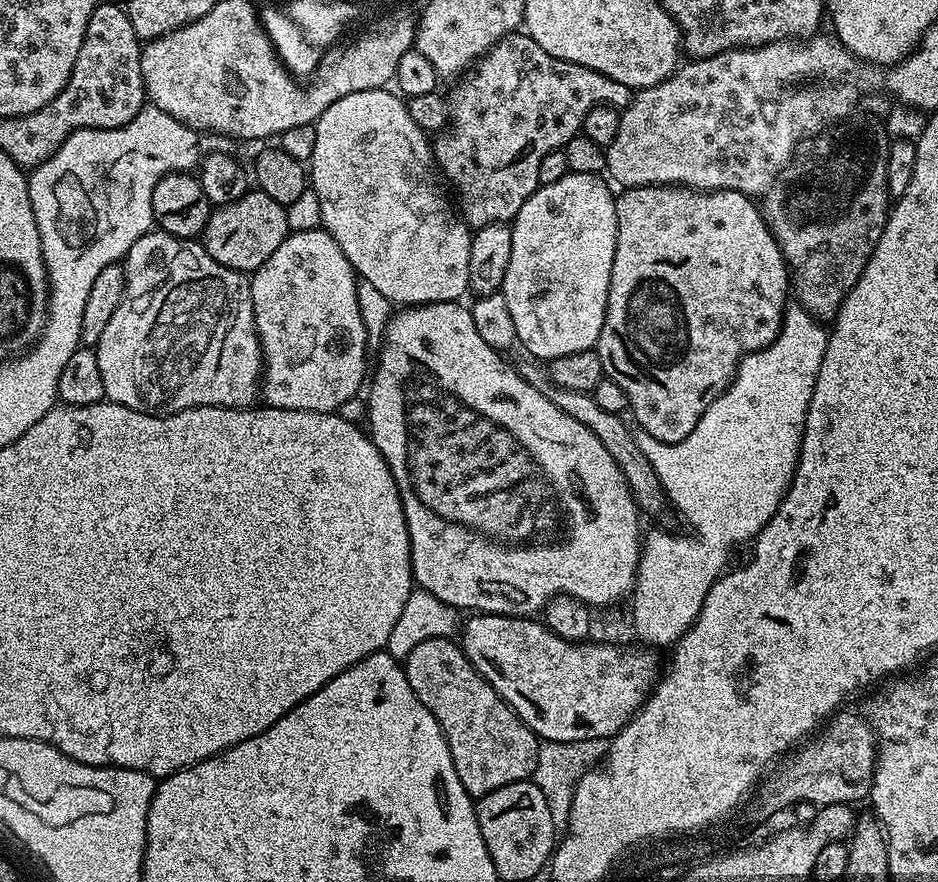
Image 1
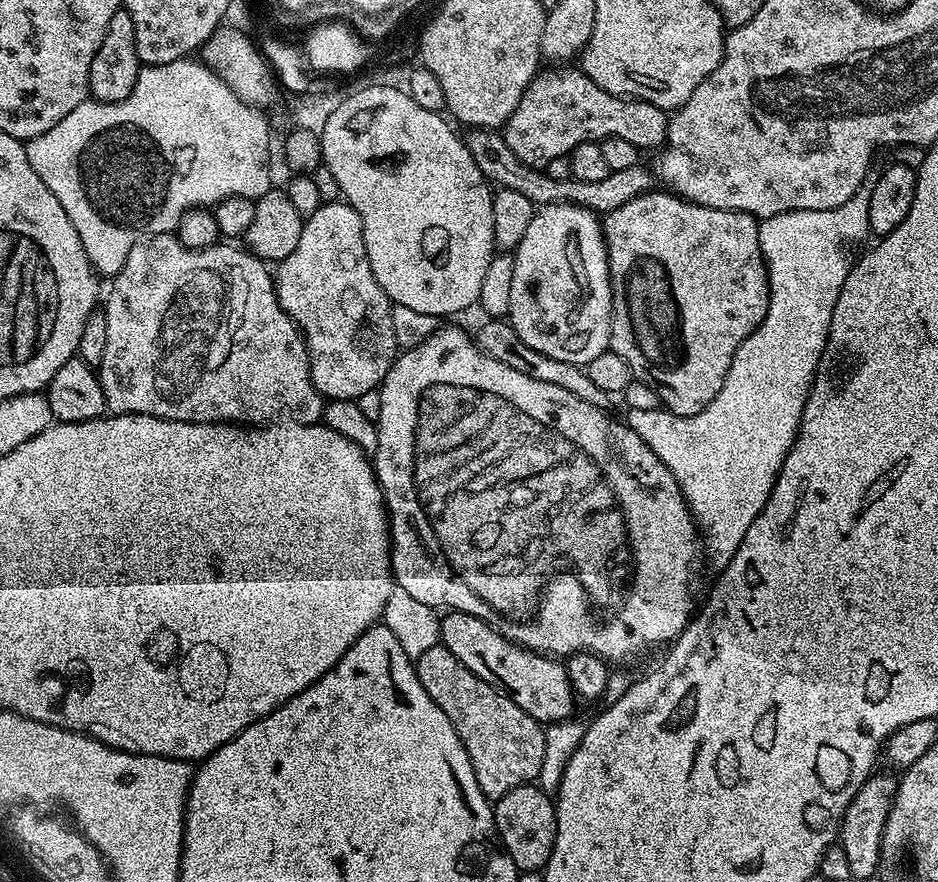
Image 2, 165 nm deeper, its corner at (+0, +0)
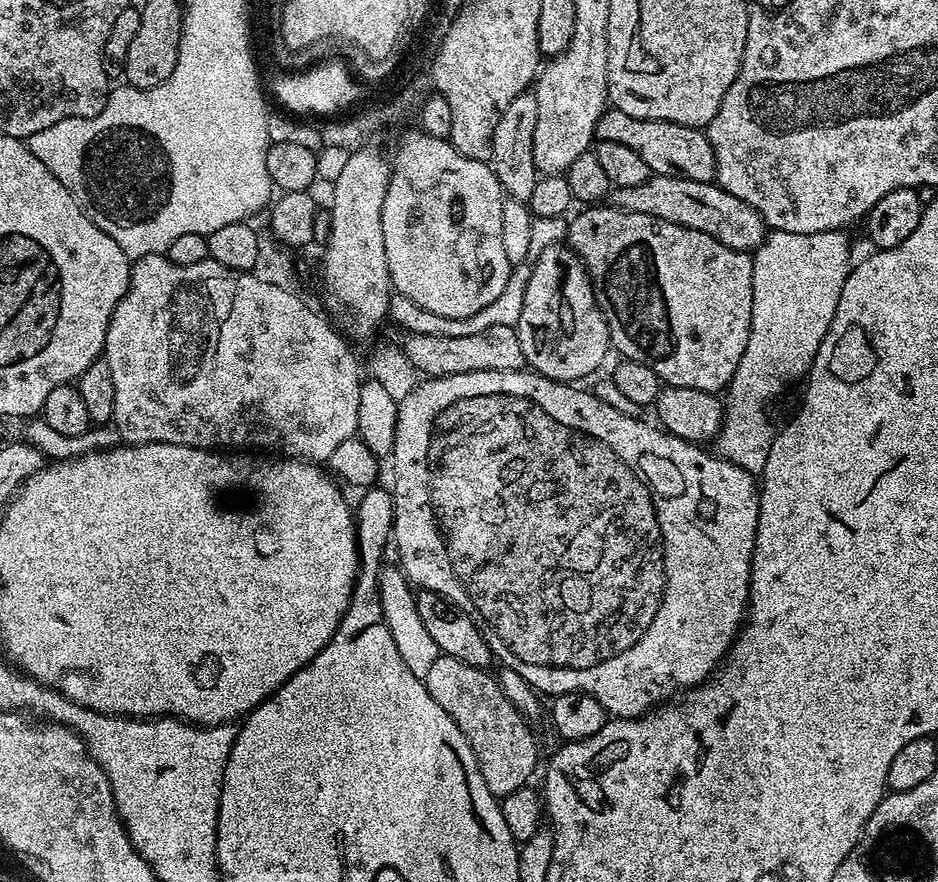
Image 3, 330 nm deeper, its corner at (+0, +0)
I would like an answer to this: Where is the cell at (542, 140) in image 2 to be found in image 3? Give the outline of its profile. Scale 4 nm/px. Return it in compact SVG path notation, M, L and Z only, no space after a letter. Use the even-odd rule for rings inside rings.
M609 107L602 114L596 127L596 140L619 142L620 145L634 150L646 162L649 173L657 176L677 176L690 178L694 182L713 183L716 179L716 155L708 141L707 131L687 128L678 122L630 118L622 110Z

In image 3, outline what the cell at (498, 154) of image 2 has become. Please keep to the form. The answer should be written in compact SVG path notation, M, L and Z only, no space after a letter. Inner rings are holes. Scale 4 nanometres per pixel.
M652 174L646 182L638 182L625 188L613 188L610 204L621 212L650 214L654 218L662 218L690 230L702 230L702 234L718 238L722 246L730 246L739 252L751 253L759 248L766 235L766 225L760 212L754 210L754 206L742 202L742 198L734 198L734 194L730 194L715 182L707 184L694 182L690 178Z

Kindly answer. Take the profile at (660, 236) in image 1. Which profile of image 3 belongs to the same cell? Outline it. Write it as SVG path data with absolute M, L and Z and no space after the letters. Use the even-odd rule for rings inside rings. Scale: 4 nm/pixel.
M588 206L576 217L571 217L568 225L566 243L575 252L576 257L584 263L584 268L592 279L592 289L600 309L604 311L604 321L608 323L608 339L611 347L621 353L623 359L642 362L658 374L665 385L690 386L694 390L706 390L717 394L723 393L732 380L734 370L738 370L738 362L742 362L742 354L746 350L746 342L750 338L750 318L752 317L752 256L739 252L730 246L722 246L718 238L710 238L710 234L702 234L702 230L690 230L686 226L678 226L674 222L666 222L662 218L654 218L650 214L634 214L621 212L611 206Z

